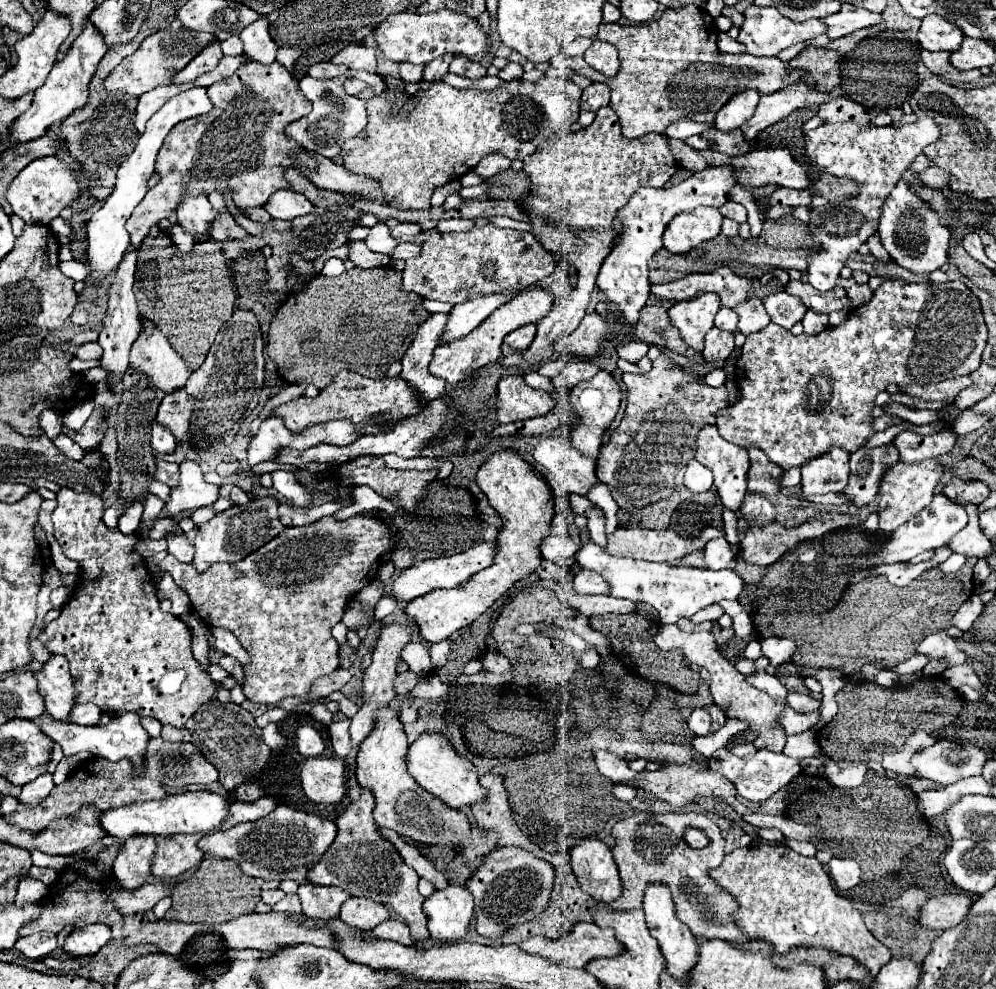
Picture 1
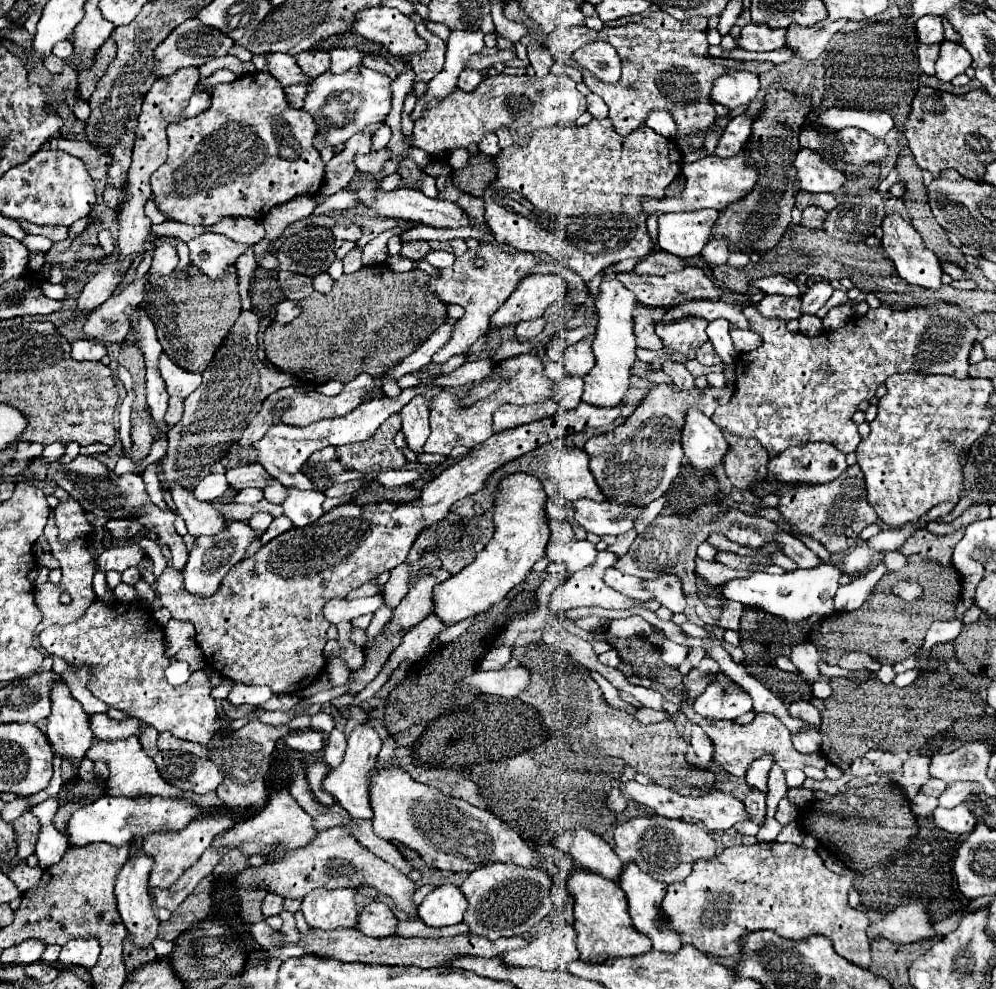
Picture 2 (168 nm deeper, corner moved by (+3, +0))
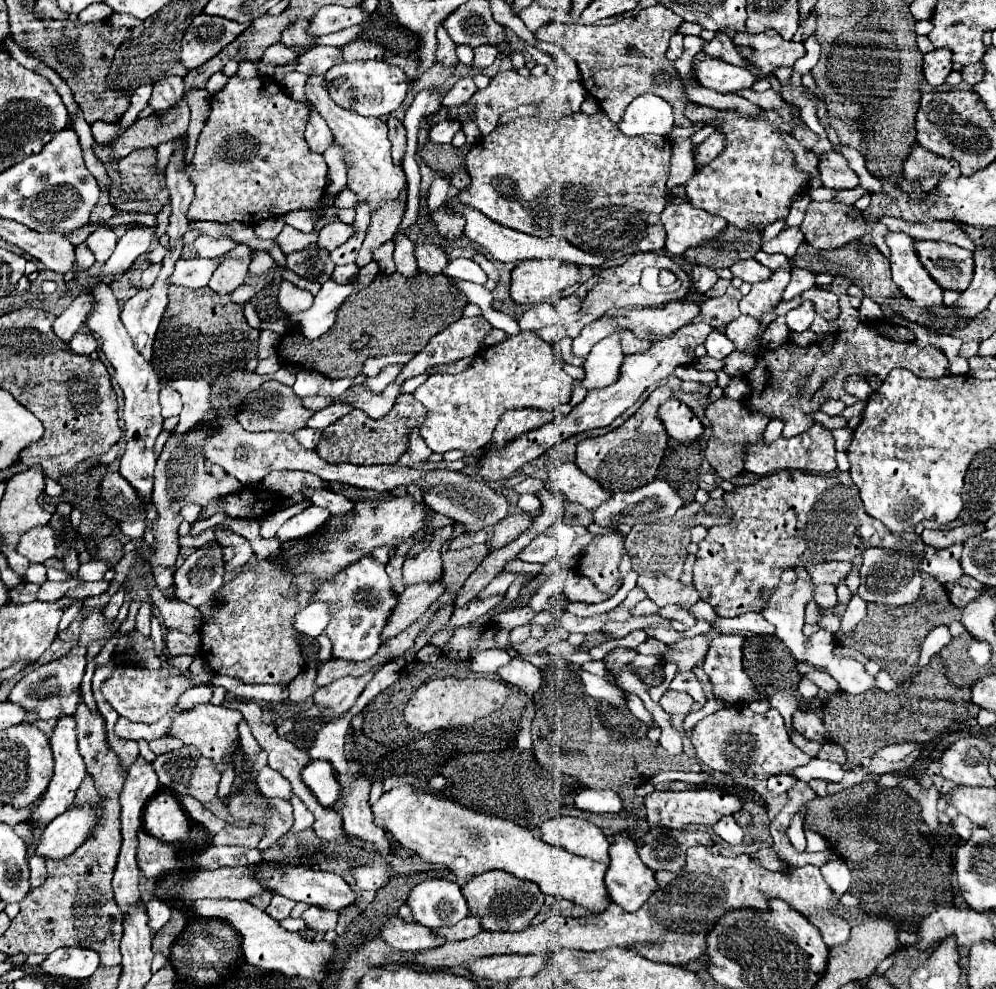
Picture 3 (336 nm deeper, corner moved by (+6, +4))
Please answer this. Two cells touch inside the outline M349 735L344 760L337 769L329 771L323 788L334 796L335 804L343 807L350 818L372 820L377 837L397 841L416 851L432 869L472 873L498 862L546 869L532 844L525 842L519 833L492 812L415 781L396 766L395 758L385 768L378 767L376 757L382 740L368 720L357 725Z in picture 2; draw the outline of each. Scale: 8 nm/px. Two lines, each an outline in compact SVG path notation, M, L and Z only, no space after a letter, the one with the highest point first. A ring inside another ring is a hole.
M369 721L356 726L347 739L346 753L340 766L334 771L329 771L324 778L323 788L334 796L335 804L343 807L343 810L354 819L373 819L373 810L370 802L370 781L374 768L377 766L376 757L382 747L382 740Z
M392 758L385 768L378 766L374 768L370 781L370 802L373 810L374 834L386 841L397 841L416 851L428 868L472 873L486 865L499 862L522 868L546 869L541 863L541 855L534 850L532 844L525 842L525 839L513 831L508 823L498 819L487 809L471 805L462 798L444 795L435 787L415 781L406 771L396 766L395 758Z

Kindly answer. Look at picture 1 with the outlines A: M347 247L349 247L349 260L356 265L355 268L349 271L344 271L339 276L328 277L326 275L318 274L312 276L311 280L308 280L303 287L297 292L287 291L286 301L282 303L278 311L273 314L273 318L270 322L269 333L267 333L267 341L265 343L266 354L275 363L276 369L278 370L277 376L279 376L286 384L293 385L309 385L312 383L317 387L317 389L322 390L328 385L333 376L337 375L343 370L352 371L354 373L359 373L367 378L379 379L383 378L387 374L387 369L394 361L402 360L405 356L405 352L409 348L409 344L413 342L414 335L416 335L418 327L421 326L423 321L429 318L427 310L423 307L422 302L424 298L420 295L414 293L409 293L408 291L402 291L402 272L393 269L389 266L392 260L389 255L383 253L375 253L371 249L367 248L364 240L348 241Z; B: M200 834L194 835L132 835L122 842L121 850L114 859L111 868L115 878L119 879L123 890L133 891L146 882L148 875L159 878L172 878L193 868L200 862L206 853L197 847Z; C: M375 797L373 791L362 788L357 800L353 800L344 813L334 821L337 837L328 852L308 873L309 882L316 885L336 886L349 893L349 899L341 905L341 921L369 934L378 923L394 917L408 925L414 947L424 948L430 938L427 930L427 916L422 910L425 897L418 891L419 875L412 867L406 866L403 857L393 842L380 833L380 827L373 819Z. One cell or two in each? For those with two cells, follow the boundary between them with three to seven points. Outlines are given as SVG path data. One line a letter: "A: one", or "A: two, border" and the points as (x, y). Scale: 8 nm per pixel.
A: two, border (355, 266), (364, 268), (388, 266)
B: two, border (156, 836), (154, 839), (156, 846), (151, 858), (151, 873)
C: two, border (350, 896), (356, 895), (372, 898), (376, 902), (383, 904), (393, 915)

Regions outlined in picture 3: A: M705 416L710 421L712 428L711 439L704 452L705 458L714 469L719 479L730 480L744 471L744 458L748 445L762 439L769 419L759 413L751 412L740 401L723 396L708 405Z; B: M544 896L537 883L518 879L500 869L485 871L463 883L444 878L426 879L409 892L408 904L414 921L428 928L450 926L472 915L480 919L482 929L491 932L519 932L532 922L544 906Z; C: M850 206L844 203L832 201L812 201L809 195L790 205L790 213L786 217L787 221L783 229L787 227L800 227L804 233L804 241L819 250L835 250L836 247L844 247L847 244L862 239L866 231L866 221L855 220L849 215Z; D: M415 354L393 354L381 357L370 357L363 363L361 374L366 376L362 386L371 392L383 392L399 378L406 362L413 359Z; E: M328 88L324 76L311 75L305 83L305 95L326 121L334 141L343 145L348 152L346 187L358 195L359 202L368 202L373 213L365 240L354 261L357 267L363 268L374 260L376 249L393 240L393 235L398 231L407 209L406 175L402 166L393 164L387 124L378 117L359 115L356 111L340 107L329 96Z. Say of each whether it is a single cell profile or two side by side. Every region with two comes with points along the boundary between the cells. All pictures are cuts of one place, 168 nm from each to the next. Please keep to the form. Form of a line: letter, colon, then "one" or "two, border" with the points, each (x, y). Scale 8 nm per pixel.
A: one
B: two, border (461, 883), (459, 887), (462, 896), (466, 900), (469, 914)
C: two, border (811, 200), (804, 211), (804, 217), (800, 226)
D: two, border (404, 364), (395, 361), (386, 365), (375, 375), (366, 377)
E: two, border (405, 186), (398, 194), (396, 200), (384, 201), (372, 212)

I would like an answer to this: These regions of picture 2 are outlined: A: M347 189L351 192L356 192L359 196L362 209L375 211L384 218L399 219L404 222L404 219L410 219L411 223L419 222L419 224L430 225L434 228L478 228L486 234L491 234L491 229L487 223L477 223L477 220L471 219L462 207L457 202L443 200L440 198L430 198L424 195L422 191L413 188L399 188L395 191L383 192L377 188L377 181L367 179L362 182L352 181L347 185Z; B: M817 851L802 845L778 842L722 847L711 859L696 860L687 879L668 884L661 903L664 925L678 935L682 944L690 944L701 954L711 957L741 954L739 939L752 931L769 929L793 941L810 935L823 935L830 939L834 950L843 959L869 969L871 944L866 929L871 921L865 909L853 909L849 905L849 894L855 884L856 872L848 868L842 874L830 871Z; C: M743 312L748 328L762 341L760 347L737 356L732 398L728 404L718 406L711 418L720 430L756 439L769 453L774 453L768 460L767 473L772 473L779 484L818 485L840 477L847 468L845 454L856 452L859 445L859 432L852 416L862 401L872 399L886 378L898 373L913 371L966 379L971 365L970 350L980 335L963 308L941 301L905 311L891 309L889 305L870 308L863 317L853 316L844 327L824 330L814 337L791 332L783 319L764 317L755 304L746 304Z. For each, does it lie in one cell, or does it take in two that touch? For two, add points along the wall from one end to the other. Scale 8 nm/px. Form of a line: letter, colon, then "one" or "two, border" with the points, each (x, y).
A: one
B: one
C: two, border (845, 453), (830, 442), (818, 440), (787, 446), (775, 455)

